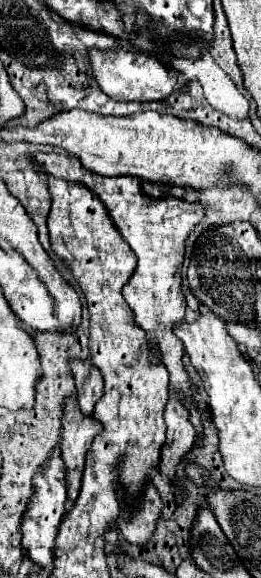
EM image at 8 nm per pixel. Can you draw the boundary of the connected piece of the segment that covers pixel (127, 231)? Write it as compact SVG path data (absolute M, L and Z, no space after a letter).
M37 154L35 160L43 164L47 174L53 174L63 180L81 182L93 190L99 200L105 204L111 220L121 230L121 236L131 246L131 250L137 256L137 270L123 288L123 298L135 312L135 322L147 330L147 338L151 338L151 344L157 344L161 350L161 360L167 366L171 374L169 386L173 390L179 390L183 402L187 402L187 408L191 410L191 422L201 434L201 418L195 410L195 398L191 392L191 382L185 372L185 366L181 362L183 356L183 344L173 334L173 326L185 318L185 296L181 290L181 266L185 258L185 242L193 234L195 226L203 220L205 208L199 202L187 202L183 198L151 198L143 192L139 178L135 176L101 176L91 170L87 170L79 158L71 158L65 154Z

